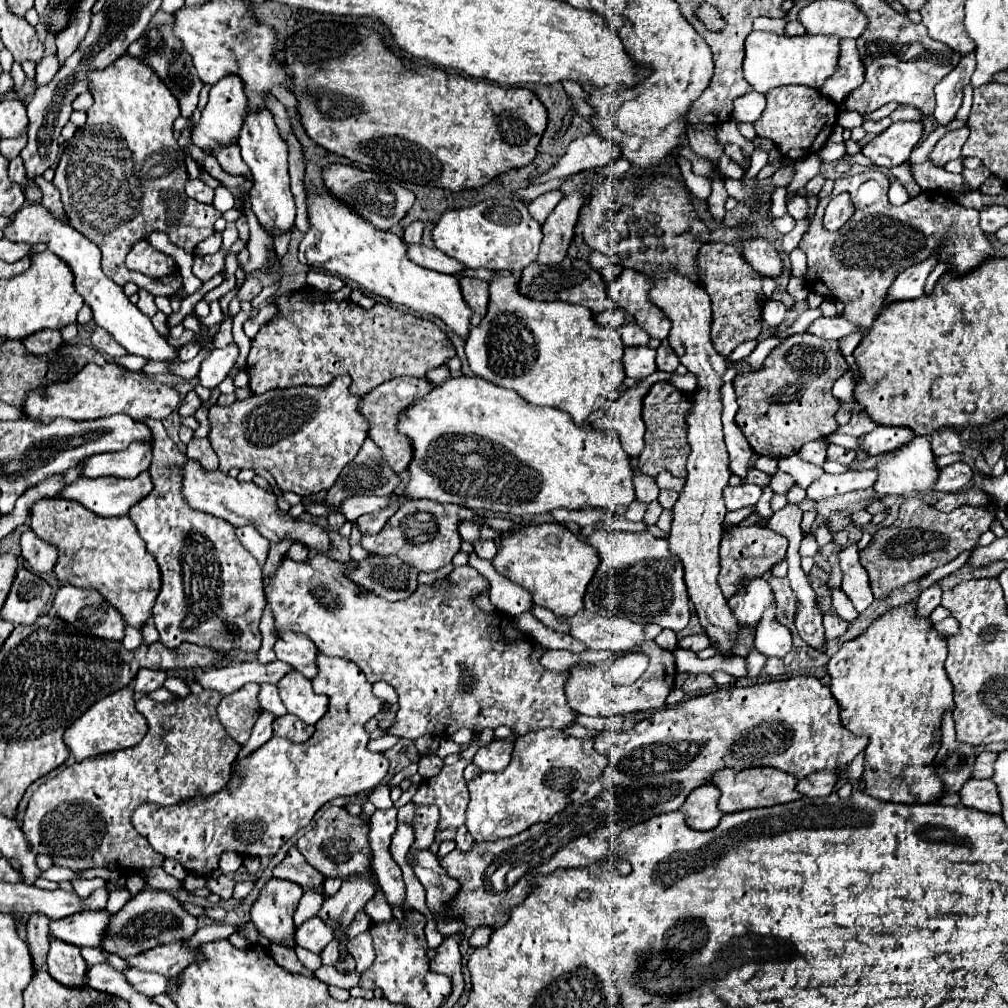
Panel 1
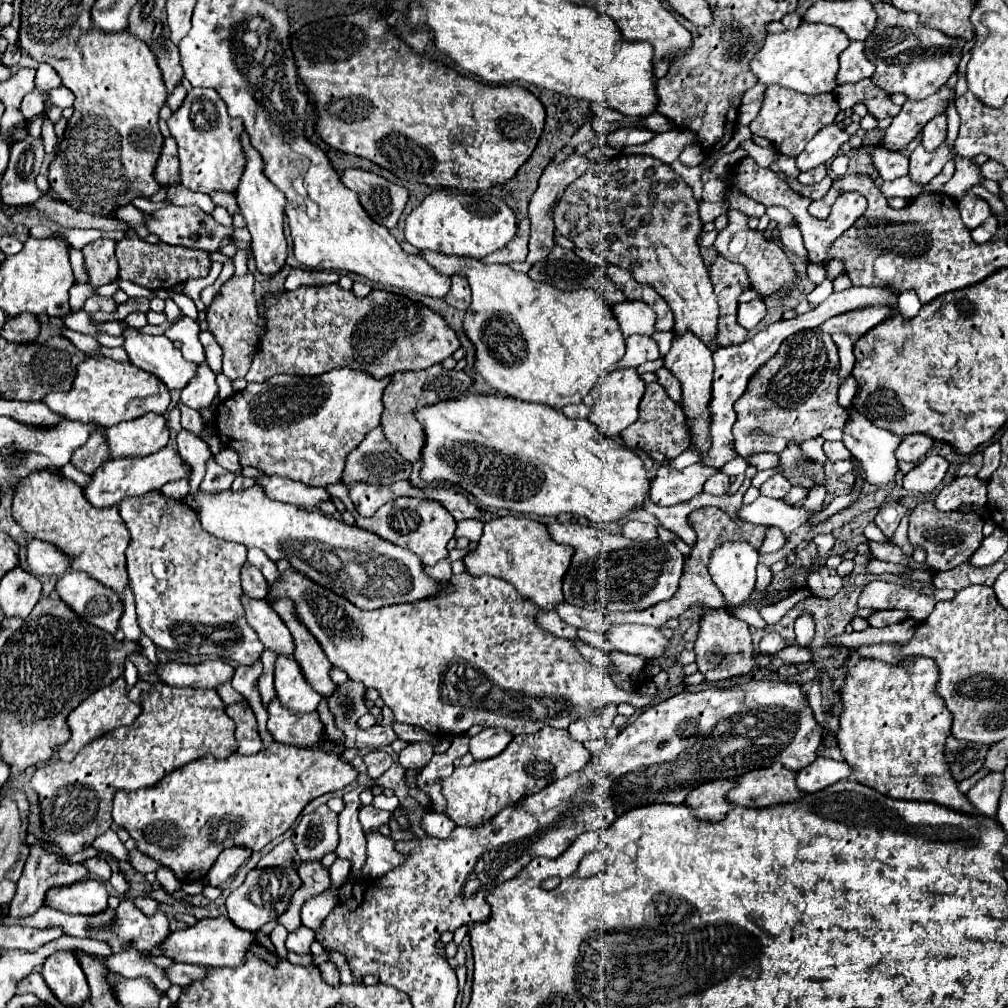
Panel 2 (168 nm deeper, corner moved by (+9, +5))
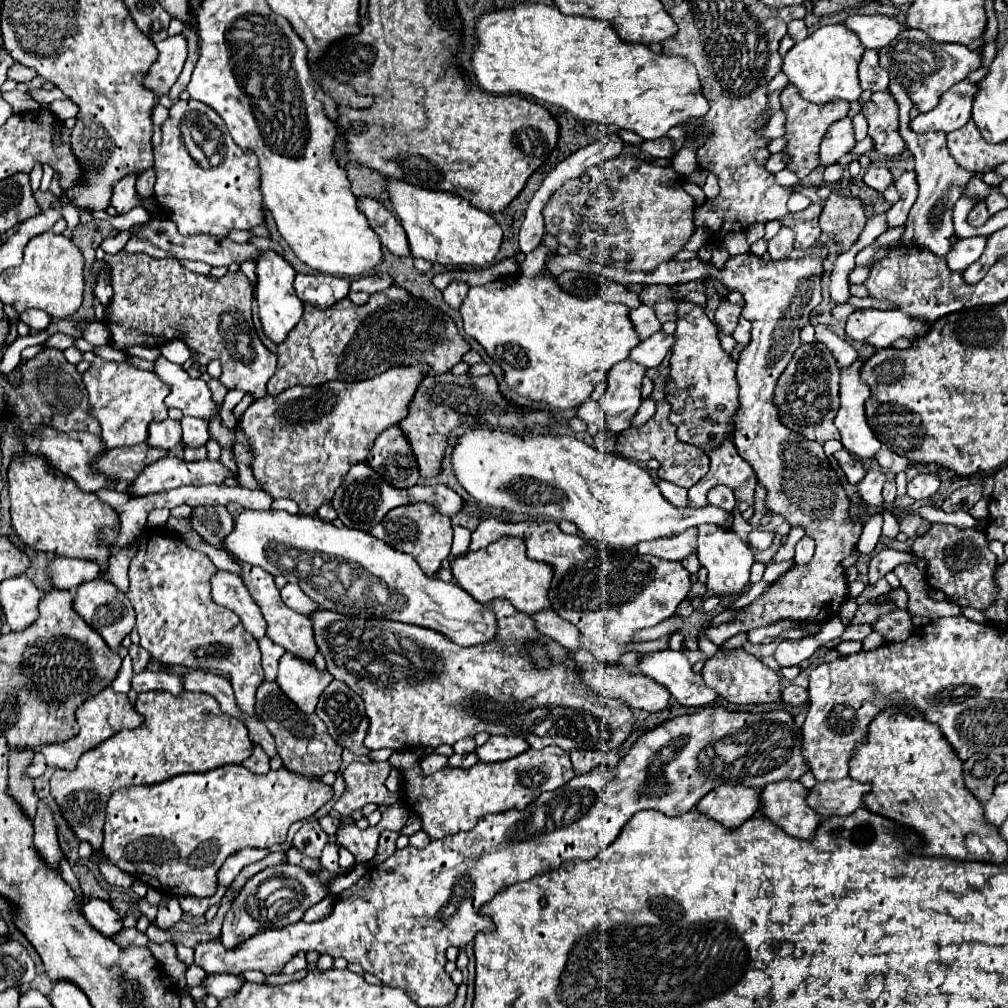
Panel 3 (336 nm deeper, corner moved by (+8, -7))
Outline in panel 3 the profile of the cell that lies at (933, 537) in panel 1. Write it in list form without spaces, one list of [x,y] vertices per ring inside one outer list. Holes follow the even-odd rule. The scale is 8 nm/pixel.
[[[931,524],[927,534],[913,542],[913,552],[927,560],[927,584],[935,590],[943,590],[947,598],[955,598],[955,604],[961,608],[971,606],[985,612],[997,602],[997,558],[989,550],[985,532],[973,528],[953,528],[947,524]]]

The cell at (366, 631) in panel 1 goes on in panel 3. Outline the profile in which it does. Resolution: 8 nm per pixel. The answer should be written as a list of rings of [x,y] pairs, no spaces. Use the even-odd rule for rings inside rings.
[[[505,600],[491,602],[489,608],[497,614],[497,640],[485,646],[463,648],[447,638],[441,638],[435,630],[425,630],[413,624],[401,624],[393,620],[361,620],[343,616],[337,612],[321,610],[321,614],[313,614],[313,630],[315,642],[325,656],[327,672],[345,682],[351,690],[355,690],[367,710],[367,718],[371,722],[369,732],[365,736],[365,748],[379,750],[413,750],[413,748],[437,748],[441,744],[453,746],[457,740],[475,736],[479,732],[489,734],[513,734],[527,740],[527,744],[535,750],[545,746],[559,746],[563,750],[619,750],[619,746],[627,740],[627,736],[635,730],[635,716],[629,706],[617,700],[601,700],[597,694],[589,694],[577,678],[569,678],[561,670],[561,666],[553,666],[553,670],[533,670],[533,664],[527,656],[521,654],[519,646],[527,638],[539,638],[549,644],[549,650],[561,658],[565,654],[563,646],[557,642],[537,634],[533,630],[533,618],[519,612]],[[383,678],[383,688],[375,684],[375,680]]]

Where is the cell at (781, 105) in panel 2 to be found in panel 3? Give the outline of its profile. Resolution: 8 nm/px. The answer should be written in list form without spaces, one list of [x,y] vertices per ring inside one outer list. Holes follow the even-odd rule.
[[[787,86],[785,92],[781,94],[781,106],[787,114],[787,126],[785,126],[785,138],[787,138],[787,148],[785,152],[791,156],[791,162],[789,162],[789,170],[797,172],[799,178],[805,178],[811,170],[815,170],[819,166],[819,144],[827,132],[827,128],[835,122],[835,120],[841,120],[847,116],[849,112],[849,102],[841,100],[841,98],[835,98],[827,104],[813,104],[805,98],[801,98],[799,90],[795,86]]]

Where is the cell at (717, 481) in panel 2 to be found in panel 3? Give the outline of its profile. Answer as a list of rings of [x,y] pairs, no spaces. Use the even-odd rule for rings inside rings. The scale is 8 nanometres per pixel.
[[[715,486],[707,492],[707,500],[711,506],[717,506],[717,508],[723,508],[727,512],[731,512],[735,508],[735,496],[733,496],[733,490],[727,488],[727,486]]]

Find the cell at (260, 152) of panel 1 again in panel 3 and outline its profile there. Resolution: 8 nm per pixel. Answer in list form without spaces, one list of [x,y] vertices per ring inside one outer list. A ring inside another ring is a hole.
[[[267,250],[259,262],[257,262],[257,286],[255,286],[255,300],[257,300],[257,308],[259,308],[259,320],[261,320],[261,328],[263,334],[273,340],[275,344],[285,342],[287,334],[297,326],[297,322],[303,316],[303,302],[297,298],[295,288],[293,288],[293,278],[295,278],[295,270],[293,266],[279,254],[275,254],[273,250]]]

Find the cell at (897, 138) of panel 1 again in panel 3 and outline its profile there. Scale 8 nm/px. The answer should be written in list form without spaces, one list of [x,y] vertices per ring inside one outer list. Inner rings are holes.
[[[971,80],[955,84],[953,88],[949,88],[949,92],[941,96],[935,110],[919,114],[915,120],[911,120],[911,128],[915,132],[929,132],[929,130],[953,132],[965,126],[971,120],[971,108],[977,90],[979,90],[977,84]]]

